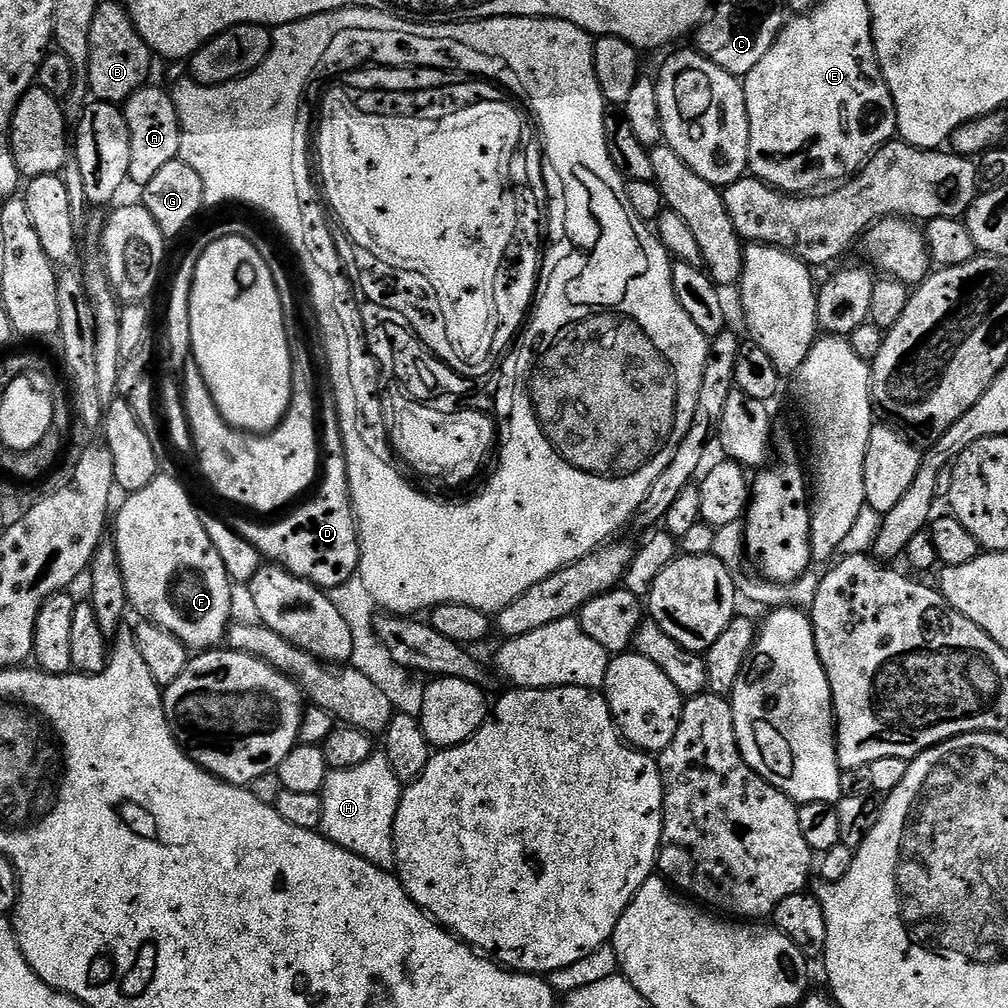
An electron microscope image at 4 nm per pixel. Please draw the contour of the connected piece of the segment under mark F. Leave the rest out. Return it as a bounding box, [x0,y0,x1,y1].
[114,474,234,650]

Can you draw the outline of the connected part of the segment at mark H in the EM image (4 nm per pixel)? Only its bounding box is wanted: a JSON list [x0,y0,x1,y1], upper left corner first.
[319,754,402,868]

